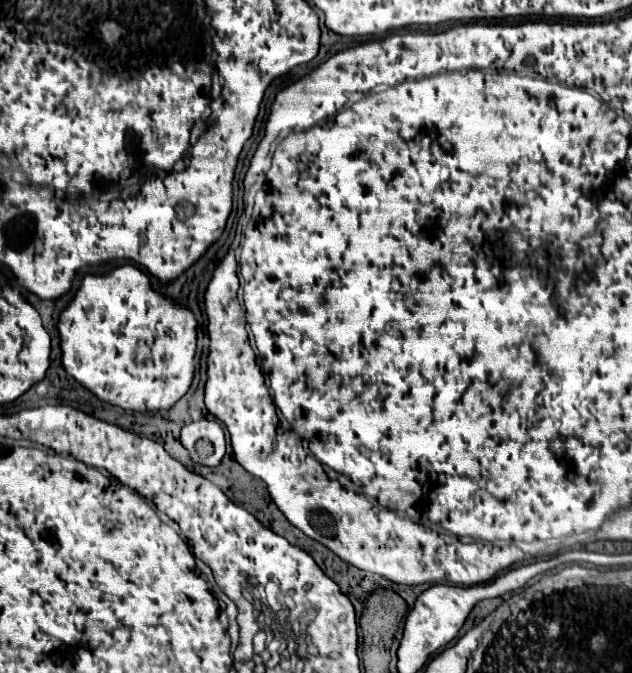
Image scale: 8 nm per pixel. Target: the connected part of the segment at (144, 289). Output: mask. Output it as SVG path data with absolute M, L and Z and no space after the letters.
M133 264L115 268L107 276L85 276L73 302L63 310L57 328L65 370L103 402L140 413L167 410L191 386L197 320L189 308L155 294L149 278Z

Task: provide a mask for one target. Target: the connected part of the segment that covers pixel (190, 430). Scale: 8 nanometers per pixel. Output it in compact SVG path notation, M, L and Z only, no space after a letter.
M207 418L185 424L181 430L181 444L187 448L191 460L201 466L215 468L225 456L223 428Z

